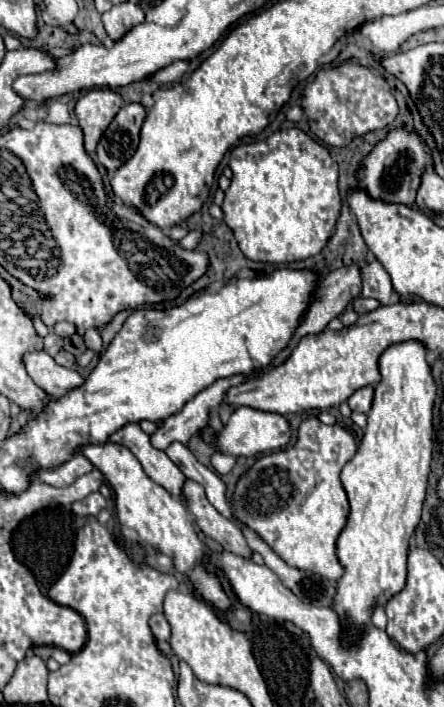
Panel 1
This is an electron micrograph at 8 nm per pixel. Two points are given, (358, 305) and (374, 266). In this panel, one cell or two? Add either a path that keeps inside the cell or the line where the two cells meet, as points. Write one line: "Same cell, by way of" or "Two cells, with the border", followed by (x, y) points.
Two cells, with the border (360, 296), (364, 298), (376, 299), (377, 301), (379, 301), (380, 306)

